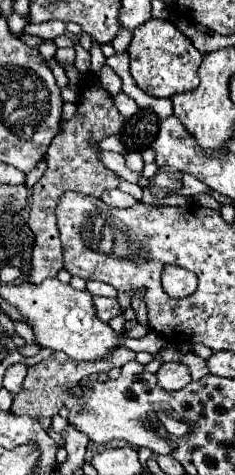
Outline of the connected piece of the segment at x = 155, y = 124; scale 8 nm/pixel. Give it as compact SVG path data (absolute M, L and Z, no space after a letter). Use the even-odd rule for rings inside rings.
M141 110L135 118L125 122L125 128L121 134L121 142L125 150L127 152L147 150L157 138L157 128L159 128L159 120L151 112Z

